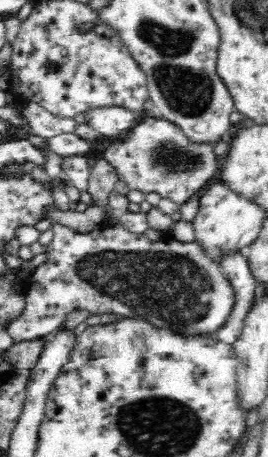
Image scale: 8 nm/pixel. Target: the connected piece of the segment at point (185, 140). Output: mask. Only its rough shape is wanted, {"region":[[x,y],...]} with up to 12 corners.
{"region":[[145,112],[103,157],[184,205],[222,169],[212,142]]}

